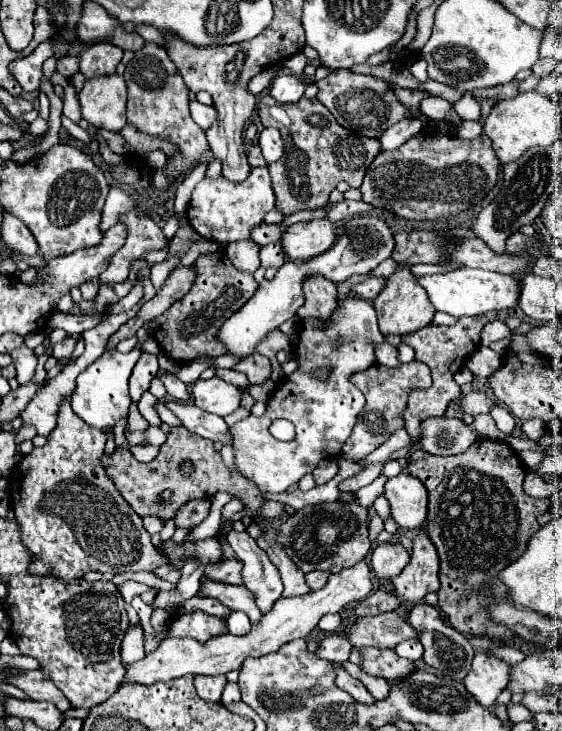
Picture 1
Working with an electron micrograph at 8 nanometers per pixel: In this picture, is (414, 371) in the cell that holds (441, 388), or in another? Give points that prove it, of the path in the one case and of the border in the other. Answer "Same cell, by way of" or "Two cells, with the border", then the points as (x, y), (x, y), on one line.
Two cells, with the border (405, 429), (406, 422), (403, 414), (405, 413), (409, 396), (415, 390), (430, 388), (432, 384), (432, 374), (429, 366), (425, 362), (416, 359)

